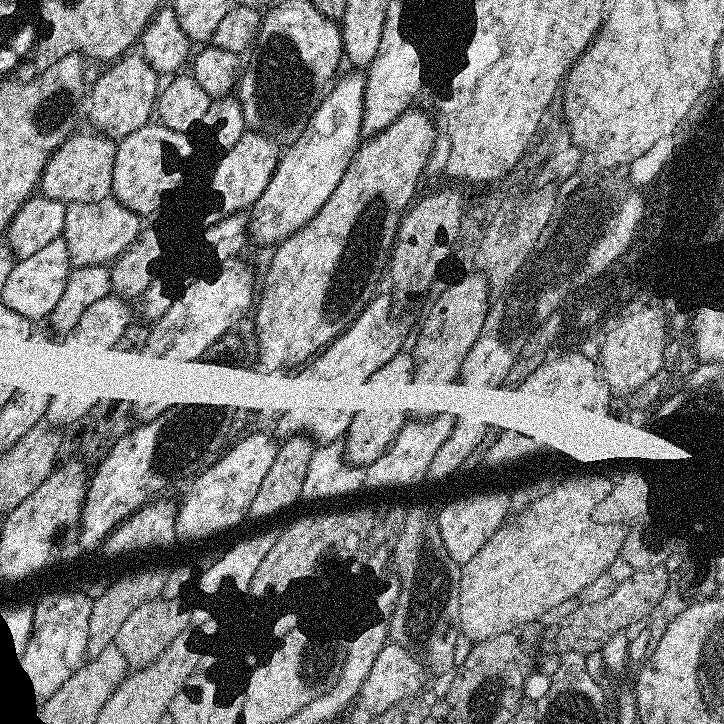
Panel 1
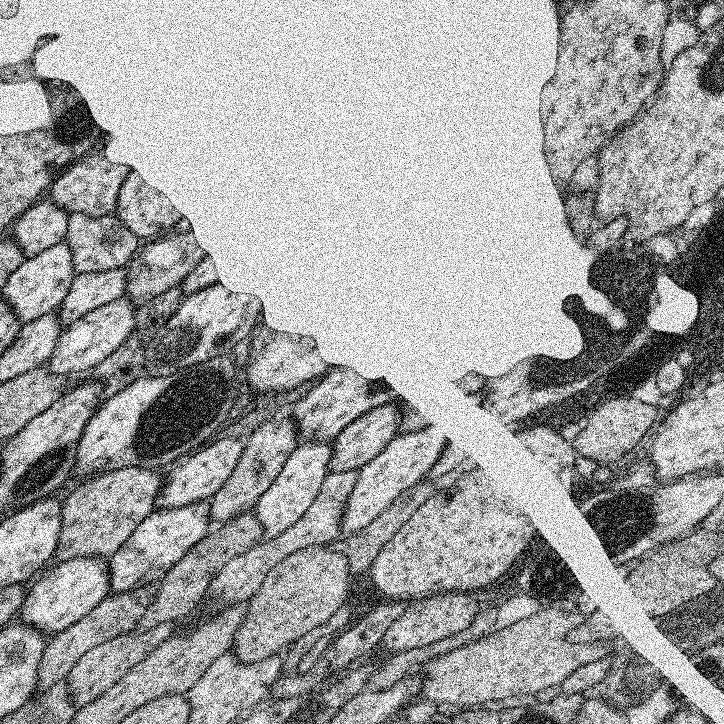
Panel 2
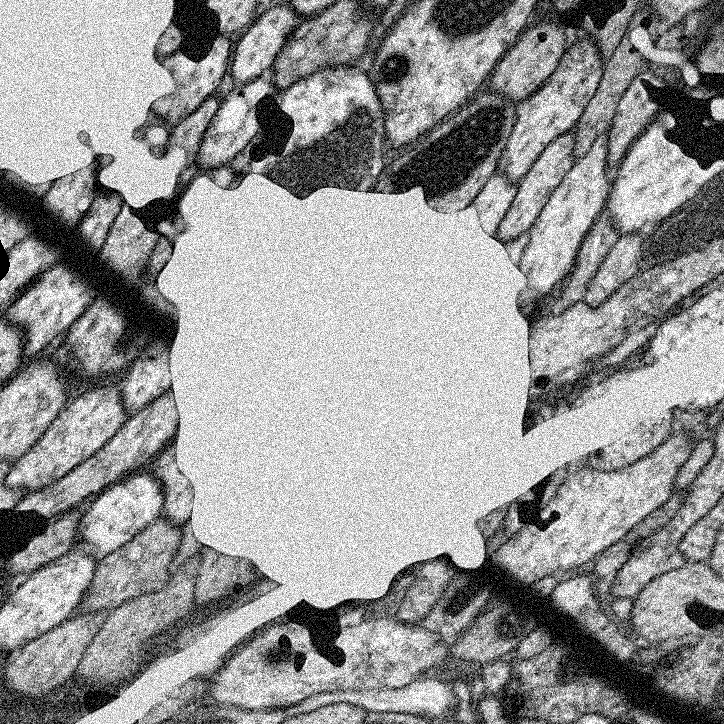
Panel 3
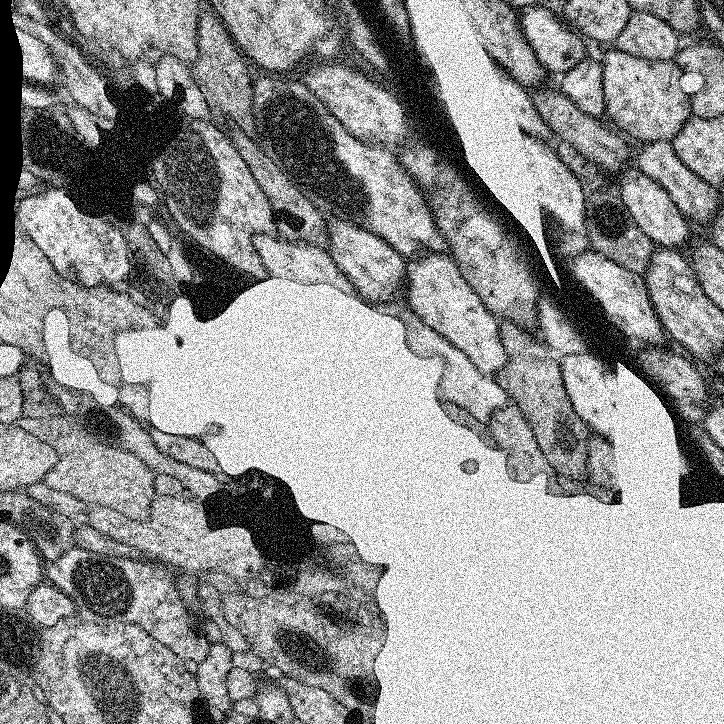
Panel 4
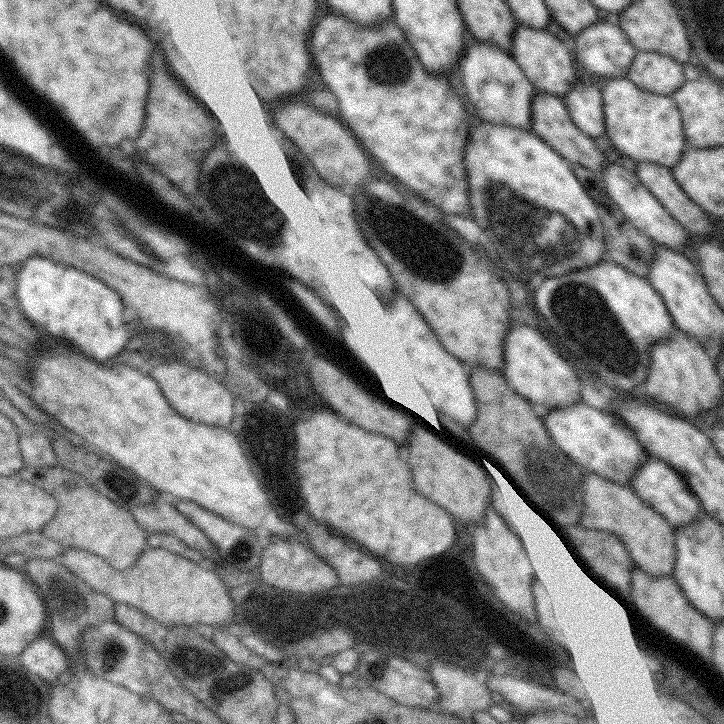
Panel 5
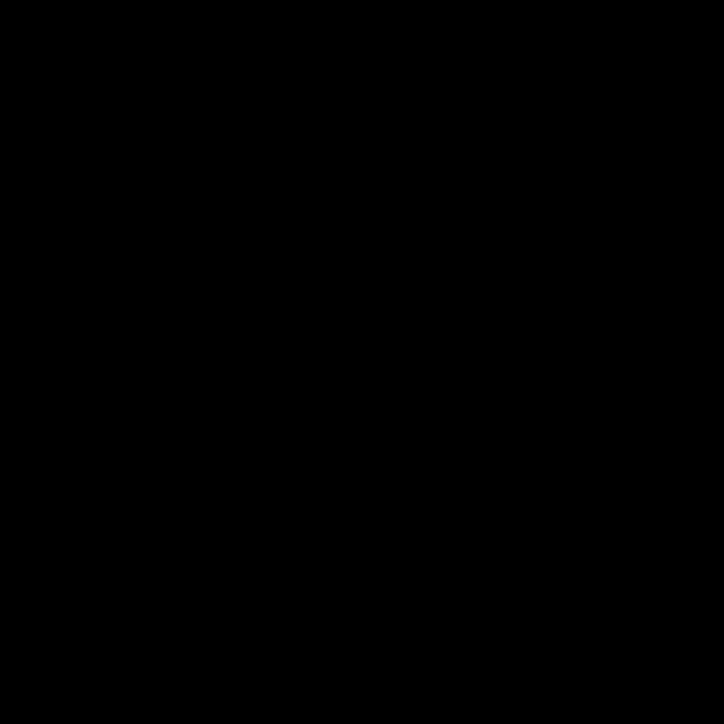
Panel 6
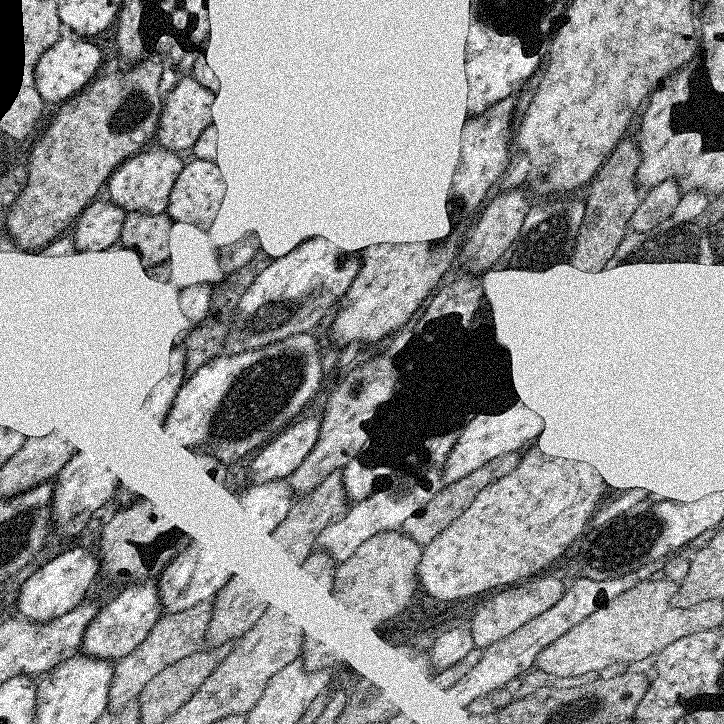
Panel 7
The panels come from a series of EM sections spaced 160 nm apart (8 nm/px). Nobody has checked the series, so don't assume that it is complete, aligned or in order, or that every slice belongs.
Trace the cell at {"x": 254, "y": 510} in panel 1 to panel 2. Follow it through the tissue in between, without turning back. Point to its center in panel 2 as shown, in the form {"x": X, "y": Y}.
{"x": 261, "y": 462}

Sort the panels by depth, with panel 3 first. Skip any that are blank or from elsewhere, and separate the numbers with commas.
3, 5, 4, 7, 2, 1

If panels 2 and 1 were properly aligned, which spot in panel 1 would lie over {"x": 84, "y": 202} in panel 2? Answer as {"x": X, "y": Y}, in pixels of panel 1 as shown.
{"x": 87, "y": 169}

